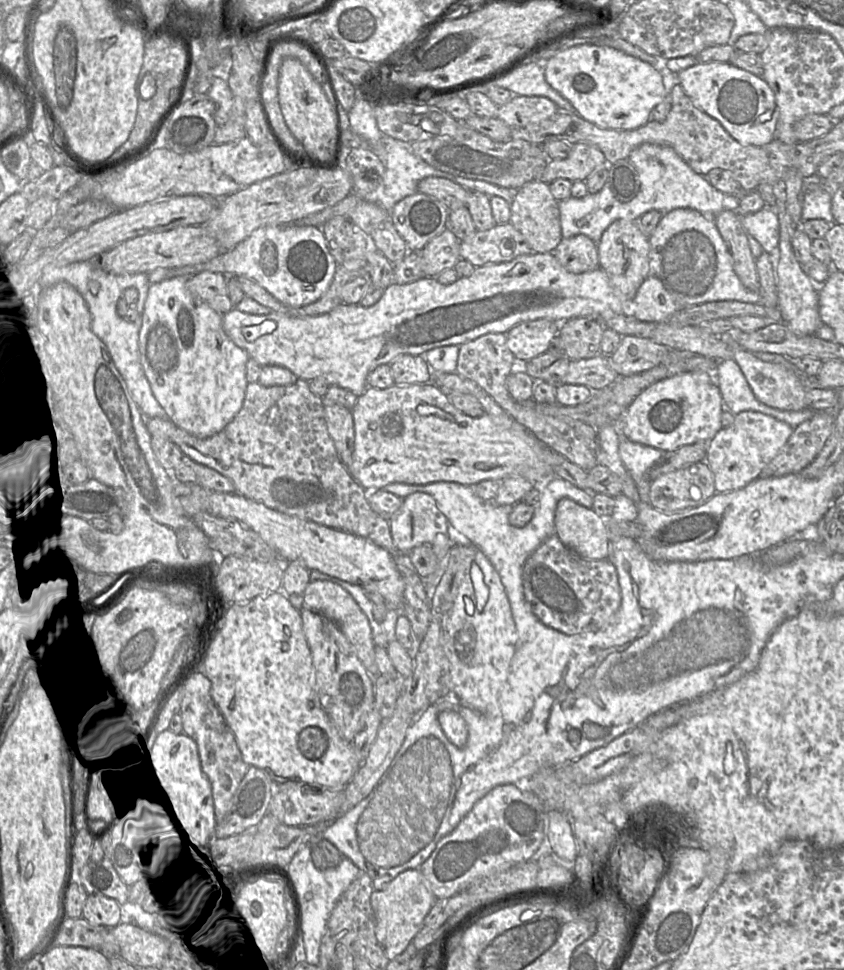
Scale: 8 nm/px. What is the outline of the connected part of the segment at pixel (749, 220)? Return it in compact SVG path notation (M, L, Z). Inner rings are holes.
M762 209L756 213L740 216L745 231L761 245L763 251L770 253L779 244L779 222L776 213Z

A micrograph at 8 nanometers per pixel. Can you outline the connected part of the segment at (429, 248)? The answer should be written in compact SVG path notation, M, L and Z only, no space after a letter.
M449 229L434 237L421 250L422 270L427 277L436 277L446 269L454 268L462 259L461 241Z

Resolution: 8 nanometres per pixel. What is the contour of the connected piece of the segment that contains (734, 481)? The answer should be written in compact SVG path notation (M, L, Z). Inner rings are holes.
M742 411L733 423L720 429L709 440L705 461L714 476L715 490L726 493L741 489L759 478L762 470L776 457L791 437L794 428L772 416L756 411Z

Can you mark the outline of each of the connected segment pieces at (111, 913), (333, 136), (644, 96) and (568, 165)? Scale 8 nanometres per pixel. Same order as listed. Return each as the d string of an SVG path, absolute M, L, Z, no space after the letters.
M102 893L90 894L83 909L83 917L92 925L114 928L121 923L122 904Z
M286 58L280 66L278 98L285 123L304 147L308 158L321 164L336 164L339 159L341 131L334 108L321 85L296 58Z
M579 44L561 50L548 59L545 79L574 106L583 119L602 129L629 131L642 127L650 120L652 110L667 95L662 76L654 67L606 45Z
M578 142L572 145L569 156L562 160L549 160L541 176L547 184L559 178L585 181L608 164L604 154L594 145Z

